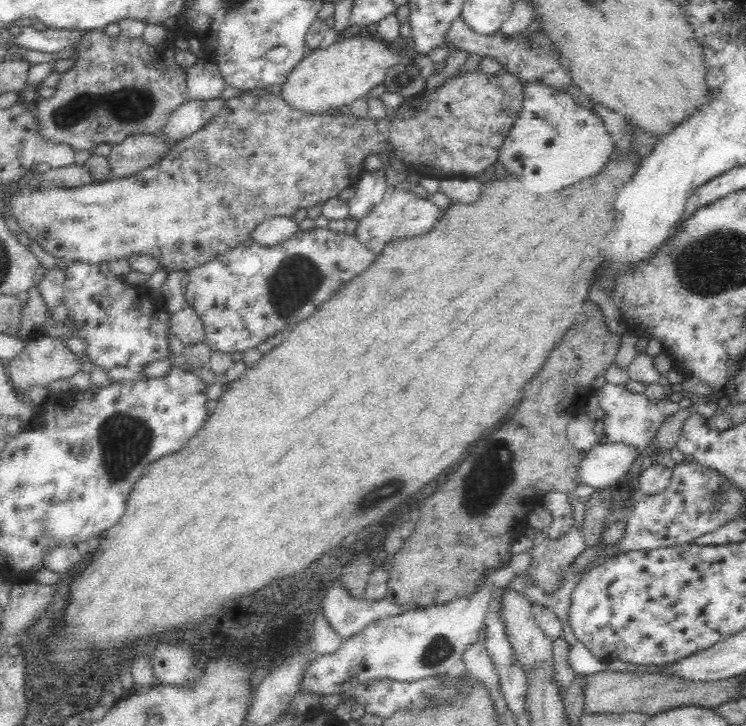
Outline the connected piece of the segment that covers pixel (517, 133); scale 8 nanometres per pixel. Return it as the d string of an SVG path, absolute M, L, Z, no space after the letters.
M530 80L525 85L525 99L521 115L518 116L510 136L506 137L502 145L499 160L506 167L507 172L523 176L530 192L556 192L562 190L582 178L594 176L602 164L606 164L615 139L604 129L603 123L592 110L576 104L576 100L568 91L557 88L541 80Z

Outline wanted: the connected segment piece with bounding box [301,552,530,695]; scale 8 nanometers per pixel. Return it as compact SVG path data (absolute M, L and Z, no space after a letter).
M528 552L514 554L508 566L492 573L487 578L484 586L468 598L460 598L447 604L431 605L423 609L410 610L403 614L386 616L368 622L358 634L345 638L342 646L334 654L320 655L316 658L301 682L301 690L319 690L325 695L338 692L344 694L356 681L368 680L368 678L382 677L399 680L400 682L416 682L445 673L460 672L465 668L463 654L470 646L479 641L480 629L484 627L483 620L489 604L488 590L494 584L508 584L516 573L524 571L524 568L528 566L528 560L530 560Z

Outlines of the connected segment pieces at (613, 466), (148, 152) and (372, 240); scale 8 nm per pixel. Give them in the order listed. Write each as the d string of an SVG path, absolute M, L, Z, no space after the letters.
M598 442L582 454L575 469L575 477L582 484L602 489L615 478L623 476L634 460L634 447Z
M132 136L126 141L111 145L111 153L107 156L109 179L121 179L156 164L164 154L166 147L162 145L161 138L154 136Z
M400 186L387 187L382 200L374 207L374 210L357 222L354 236L368 250L379 253L384 248L384 244L388 244L390 240L426 232L426 228L430 228L430 224L438 220L440 212L441 209L436 207L432 201L418 197L411 190L404 191Z

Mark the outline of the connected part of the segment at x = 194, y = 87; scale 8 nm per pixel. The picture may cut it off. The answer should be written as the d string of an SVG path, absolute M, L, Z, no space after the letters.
M200 56L196 64L188 69L188 73L189 99L218 99L227 88L224 77L206 56Z

